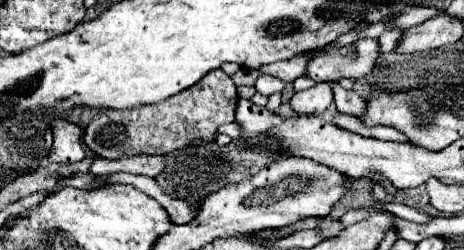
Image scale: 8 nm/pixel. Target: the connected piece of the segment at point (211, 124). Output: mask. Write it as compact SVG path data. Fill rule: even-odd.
M216 69L206 75L198 85L154 105L142 105L126 111L102 111L96 113L84 131L84 143L90 151L104 159L146 155L166 155L176 149L184 149L194 139L210 139L218 125L232 123L238 103L238 93L234 81Z

